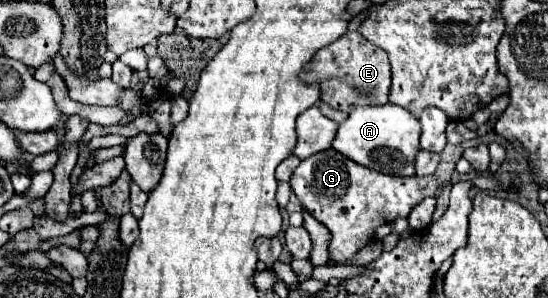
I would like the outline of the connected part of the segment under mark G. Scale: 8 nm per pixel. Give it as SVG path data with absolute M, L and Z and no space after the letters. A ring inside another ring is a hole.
M334 149L320 151L304 159L290 179L292 191L300 199L302 207L322 221L330 233L330 259L344 263L358 249L372 241L372 233L378 225L392 223L396 217L408 217L410 211L426 197L436 195L438 179L428 177L392 177L378 171L372 171L364 165L354 163L352 159L336 153Z

